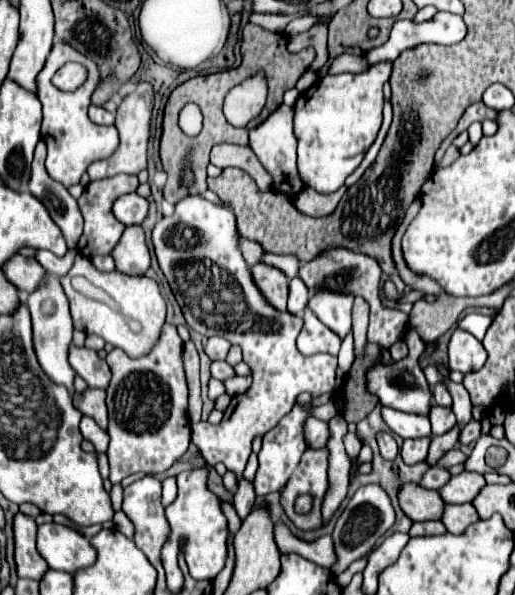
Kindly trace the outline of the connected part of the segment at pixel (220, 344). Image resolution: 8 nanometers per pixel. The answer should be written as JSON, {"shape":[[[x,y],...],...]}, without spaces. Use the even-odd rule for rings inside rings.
{"shape":[[[211,337],[211,339],[207,341],[207,355],[209,355],[213,361],[225,359],[227,353],[229,353],[229,349],[231,349],[231,343],[229,343],[227,339],[217,341],[217,337]]]}

